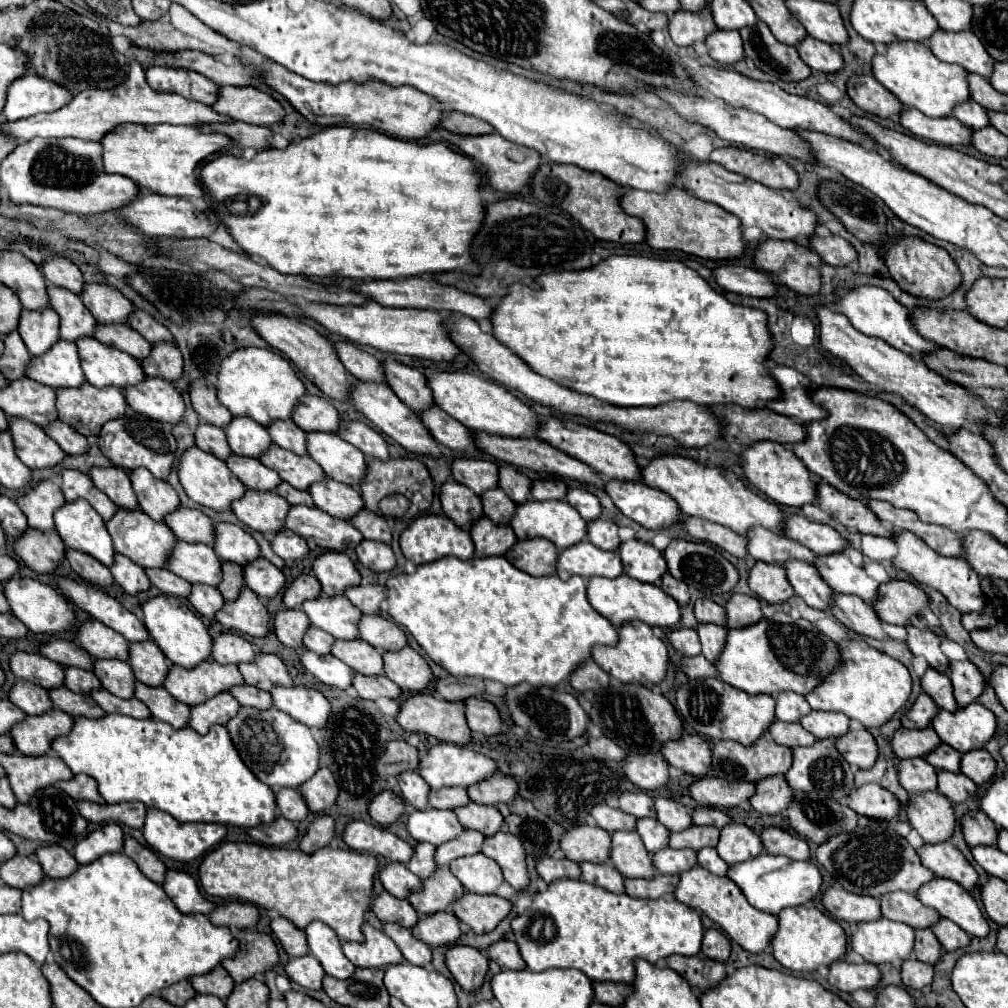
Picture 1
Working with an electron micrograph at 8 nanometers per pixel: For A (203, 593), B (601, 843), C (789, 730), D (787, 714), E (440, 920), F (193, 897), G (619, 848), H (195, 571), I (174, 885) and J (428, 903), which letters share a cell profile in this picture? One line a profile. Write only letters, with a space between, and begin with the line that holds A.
A
B
C
D
E
F I
G
H
J

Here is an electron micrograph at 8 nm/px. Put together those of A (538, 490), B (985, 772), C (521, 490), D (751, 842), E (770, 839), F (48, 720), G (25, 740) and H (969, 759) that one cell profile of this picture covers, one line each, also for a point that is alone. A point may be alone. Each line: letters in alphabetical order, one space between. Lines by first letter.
A
B H
C
D
E
F G

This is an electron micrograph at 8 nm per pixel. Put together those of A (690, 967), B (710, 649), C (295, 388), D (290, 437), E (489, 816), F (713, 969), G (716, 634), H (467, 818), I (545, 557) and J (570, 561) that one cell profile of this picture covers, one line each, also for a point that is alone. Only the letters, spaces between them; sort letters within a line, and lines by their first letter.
A F
B G
C
D
E H
I
J

